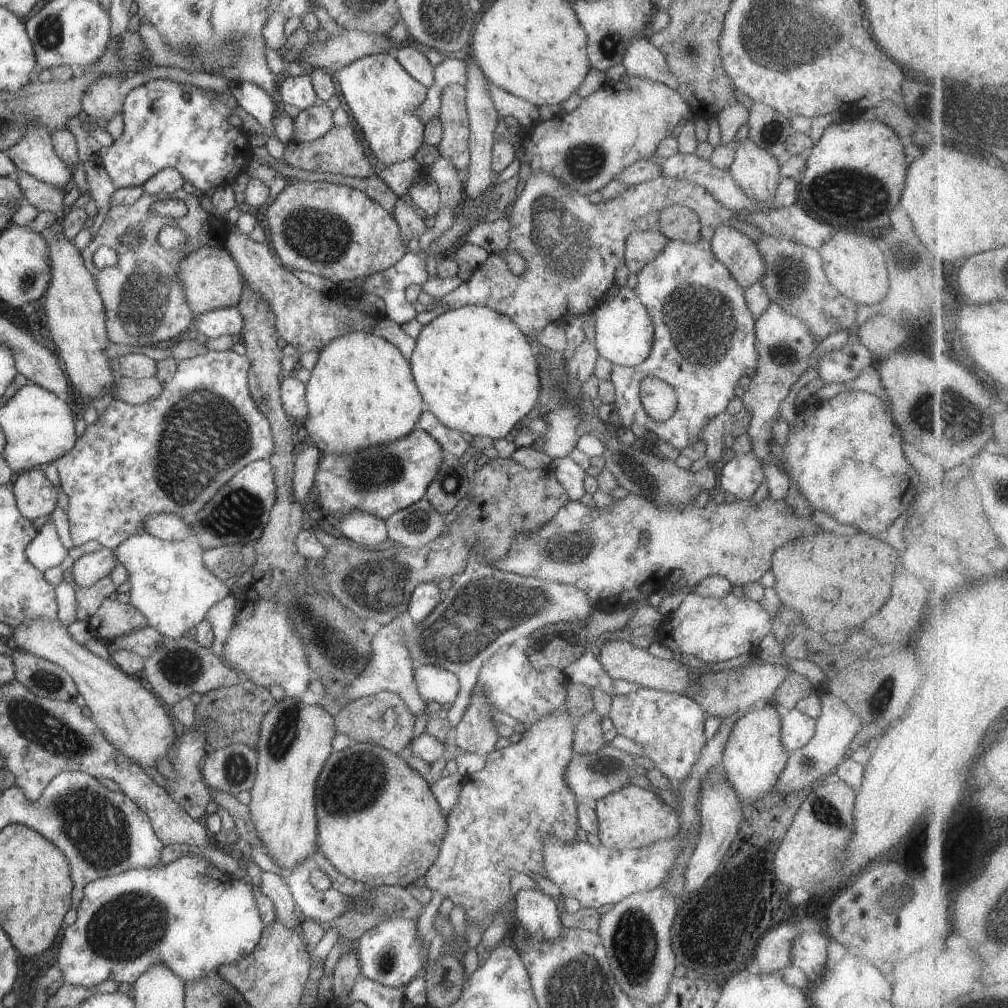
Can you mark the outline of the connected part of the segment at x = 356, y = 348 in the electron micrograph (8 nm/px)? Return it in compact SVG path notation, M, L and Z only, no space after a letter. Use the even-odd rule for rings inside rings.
M350 332L350 334L346 334L346 336L334 338L334 340L319 353L318 361L314 364L311 373L310 380L308 380L305 385L307 416L301 421L299 435L307 437L308 441L315 445L321 452L330 452L331 454L340 456L340 454L350 454L350 452L356 452L356 450L360 452L360 450L364 450L364 448L368 448L368 446L376 446L376 444L382 444L382 442L395 442L410 434L412 430L417 429L418 420L426 411L424 400L422 400L420 392L418 392L418 388L414 383L408 360L404 358L404 355L396 346L373 333Z

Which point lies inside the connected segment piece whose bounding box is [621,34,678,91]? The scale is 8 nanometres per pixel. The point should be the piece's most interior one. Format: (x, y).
(642, 60)

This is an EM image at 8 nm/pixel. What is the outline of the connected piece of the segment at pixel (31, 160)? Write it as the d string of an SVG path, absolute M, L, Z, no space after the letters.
M26 124L25 136L5 151L25 174L63 190L72 179L70 168L57 156L51 131L42 124Z

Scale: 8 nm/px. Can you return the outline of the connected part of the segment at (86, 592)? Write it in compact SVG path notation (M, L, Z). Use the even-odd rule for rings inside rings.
M108 577L102 578L94 586L76 586L75 596L76 596L76 619L87 620L92 617L92 614L100 608L102 602L112 596L117 590L112 582L112 578Z

